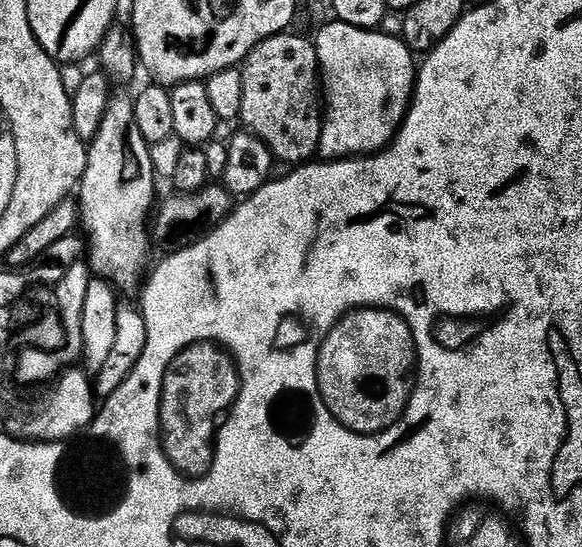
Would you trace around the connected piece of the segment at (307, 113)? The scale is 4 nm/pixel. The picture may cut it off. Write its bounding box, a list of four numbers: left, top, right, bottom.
[238,33,322,164]

